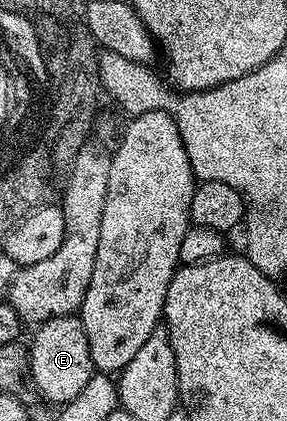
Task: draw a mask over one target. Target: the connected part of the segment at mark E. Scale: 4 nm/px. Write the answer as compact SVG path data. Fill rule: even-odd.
M63 314L39 323L35 330L36 335L28 346L31 385L48 402L63 404L74 400L74 396L86 388L86 380L90 380L94 373L90 344L86 340L82 320L76 314Z

